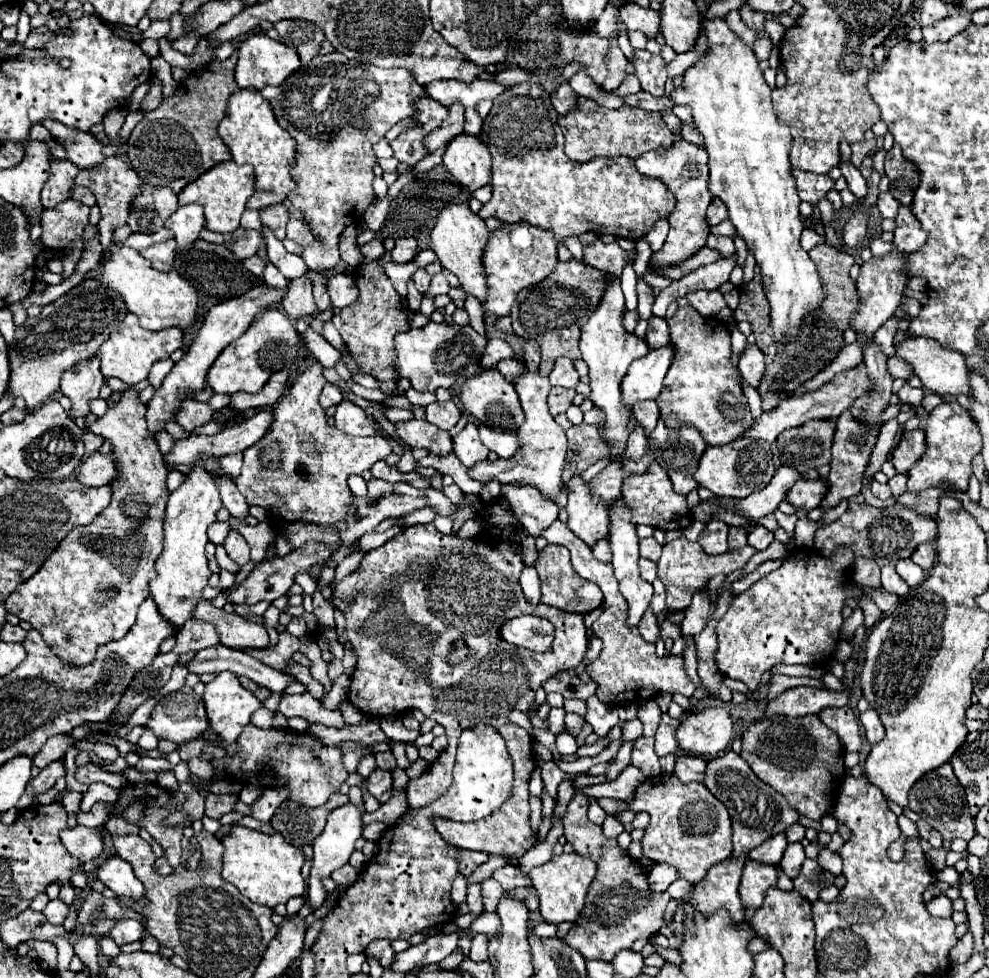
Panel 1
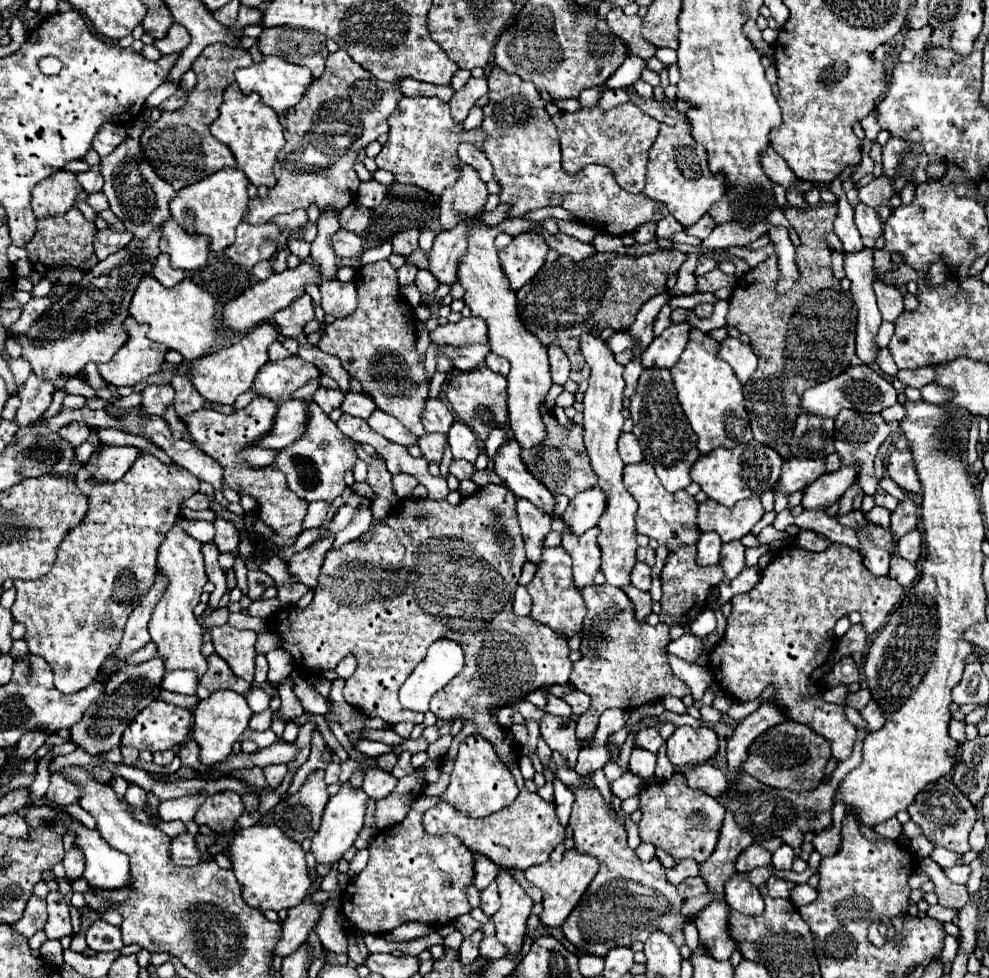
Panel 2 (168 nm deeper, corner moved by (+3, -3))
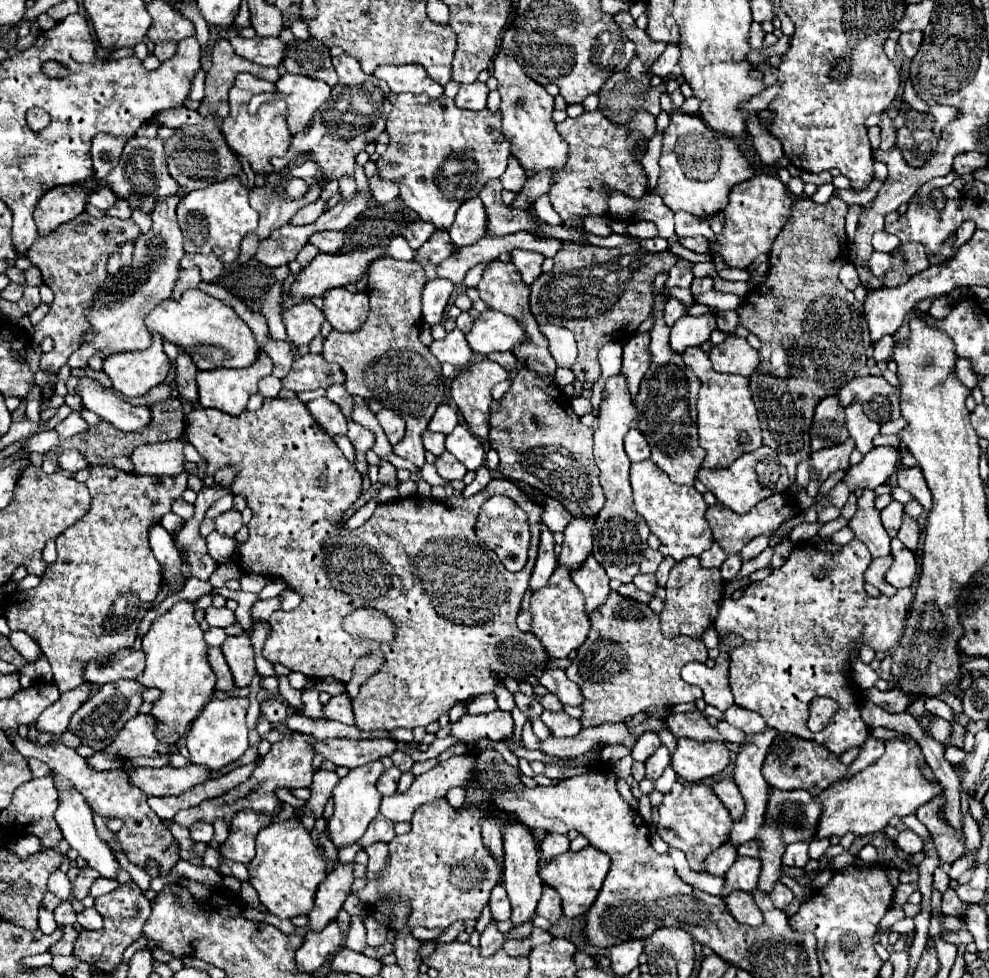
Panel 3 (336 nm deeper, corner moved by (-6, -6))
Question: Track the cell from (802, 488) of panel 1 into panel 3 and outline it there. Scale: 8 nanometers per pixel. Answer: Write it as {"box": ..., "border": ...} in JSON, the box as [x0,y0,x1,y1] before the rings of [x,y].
{"box":[842,447,900,493],"border":[[[876,447],[874,451],[866,453],[864,459],[848,467],[842,481],[850,493],[856,489],[874,489],[888,481],[888,477],[896,471],[896,465],[900,461],[900,453],[894,447]]]}

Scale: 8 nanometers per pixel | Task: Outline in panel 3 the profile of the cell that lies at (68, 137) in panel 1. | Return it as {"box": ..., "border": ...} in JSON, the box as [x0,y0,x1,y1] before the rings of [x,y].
{"box":[88,185,116,211],"border":[[[102,185],[88,197],[88,203],[102,209],[102,211],[106,211],[108,207],[112,207],[116,203],[116,195],[110,191],[108,185]]]}

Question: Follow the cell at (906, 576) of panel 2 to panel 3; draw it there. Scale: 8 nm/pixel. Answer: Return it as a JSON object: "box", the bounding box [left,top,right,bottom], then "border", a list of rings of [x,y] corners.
{"box":[886,537,918,587],"border":[[[898,537],[892,539],[892,555],[894,563],[886,571],[886,581],[894,587],[912,587],[912,583],[918,579],[916,555],[908,547],[904,547]]]}

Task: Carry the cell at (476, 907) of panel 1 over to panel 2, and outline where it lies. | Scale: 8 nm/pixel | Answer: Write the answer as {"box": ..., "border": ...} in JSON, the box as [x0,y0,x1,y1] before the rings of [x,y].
{"box":[473,856,497,890],"border":[[[475,856],[475,880],[473,884],[483,890],[487,884],[491,884],[497,878],[497,864],[493,864],[493,860],[487,860],[487,856]]]}

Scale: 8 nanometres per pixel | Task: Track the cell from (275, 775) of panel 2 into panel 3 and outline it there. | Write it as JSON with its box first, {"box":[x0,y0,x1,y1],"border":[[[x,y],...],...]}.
{"box":[172,733,314,827],"border":[[[296,733],[292,739],[282,737],[282,741],[272,745],[268,755],[262,757],[262,761],[256,765],[254,773],[250,775],[250,779],[246,779],[244,783],[240,783],[232,791],[224,793],[222,797],[208,799],[208,801],[202,801],[200,805],[196,805],[196,807],[180,811],[172,821],[180,823],[184,827],[192,827],[196,821],[214,823],[216,819],[224,819],[226,823],[230,823],[232,817],[238,811],[244,811],[244,809],[252,809],[252,811],[258,811],[262,815],[274,815],[282,805],[282,801],[276,795],[276,789],[280,789],[280,787],[294,789],[294,787],[310,787],[312,785],[314,751],[310,751],[310,739],[314,739],[314,737],[304,735],[304,733]]]}

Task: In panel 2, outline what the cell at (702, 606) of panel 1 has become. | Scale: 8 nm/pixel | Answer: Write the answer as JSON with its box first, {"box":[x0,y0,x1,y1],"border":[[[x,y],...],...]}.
{"box":[667,632,703,662],"border":[[[685,632],[679,640],[673,640],[667,650],[671,654],[687,660],[687,662],[695,662],[701,656],[701,652],[703,652],[703,640],[701,638],[695,638],[689,632]]]}

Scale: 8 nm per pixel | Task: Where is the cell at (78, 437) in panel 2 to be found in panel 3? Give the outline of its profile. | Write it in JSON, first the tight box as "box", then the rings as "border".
{"box":[60,447,88,473],"border":[[[76,447],[66,449],[66,451],[60,455],[60,467],[62,467],[62,469],[66,469],[66,471],[76,473],[76,471],[84,469],[86,465],[88,465],[88,463],[86,463],[86,457],[84,457],[84,455],[82,455],[82,451],[78,451]]]}

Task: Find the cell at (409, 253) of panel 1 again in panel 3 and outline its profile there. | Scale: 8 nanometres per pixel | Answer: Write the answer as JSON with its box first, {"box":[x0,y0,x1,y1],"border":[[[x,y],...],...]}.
{"box":[404,219,434,251],"border":[[[418,219],[418,221],[414,221],[414,223],[410,223],[406,229],[404,229],[404,239],[408,241],[408,245],[416,251],[418,247],[422,247],[428,239],[430,239],[430,235],[434,233],[434,225],[432,223],[426,223],[426,221],[422,221],[422,219]]]}

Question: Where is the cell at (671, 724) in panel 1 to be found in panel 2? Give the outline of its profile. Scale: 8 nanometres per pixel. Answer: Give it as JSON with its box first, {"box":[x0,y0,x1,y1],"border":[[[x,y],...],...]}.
{"box":[633,728,663,754],"border":[[[647,728],[647,730],[637,732],[637,736],[635,736],[633,744],[635,744],[635,748],[645,748],[645,750],[649,750],[649,752],[657,754],[659,746],[663,744],[663,738],[659,736],[659,732],[657,732],[655,728]]]}

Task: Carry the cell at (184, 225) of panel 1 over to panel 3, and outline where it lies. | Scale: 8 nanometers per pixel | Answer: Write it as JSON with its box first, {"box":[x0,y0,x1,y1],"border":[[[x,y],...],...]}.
{"box":[190,247,222,283],"border":[[[215,247],[207,255],[190,255],[190,257],[192,257],[192,261],[194,261],[194,265],[200,269],[202,279],[204,279],[206,283],[212,283],[212,281],[216,281],[216,279],[220,277],[220,273],[222,273],[222,263],[220,263],[219,256],[221,253],[221,249]]]}

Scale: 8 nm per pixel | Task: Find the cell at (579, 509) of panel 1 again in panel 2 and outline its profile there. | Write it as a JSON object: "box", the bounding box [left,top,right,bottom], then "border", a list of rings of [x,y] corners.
{"box":[561,528,601,590],"border":[[[591,528],[583,536],[573,536],[571,532],[563,532],[561,546],[573,558],[573,584],[581,590],[593,584],[593,578],[601,566],[601,552],[597,546],[599,528]]]}

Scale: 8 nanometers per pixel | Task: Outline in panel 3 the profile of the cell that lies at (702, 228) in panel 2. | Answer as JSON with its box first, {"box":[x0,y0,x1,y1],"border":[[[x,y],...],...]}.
{"box":[680,237,708,253],"border":[[[682,237],[680,243],[696,253],[706,253],[708,251],[708,239],[706,237]]]}

